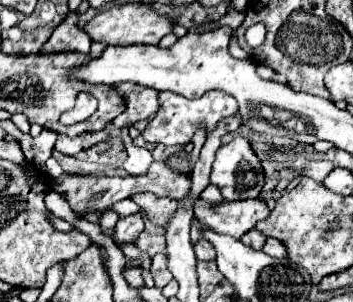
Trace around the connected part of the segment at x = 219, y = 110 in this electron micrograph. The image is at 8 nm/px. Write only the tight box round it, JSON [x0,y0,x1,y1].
[142,89,238,145]

